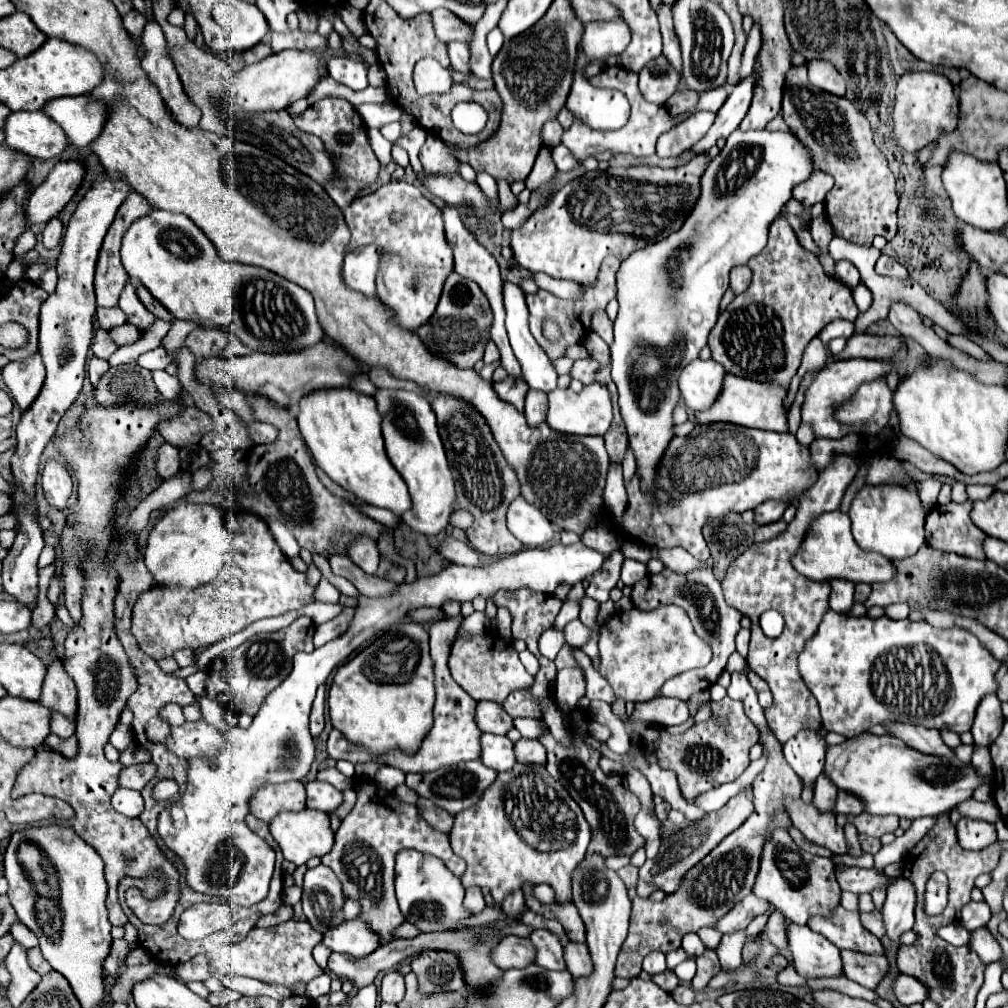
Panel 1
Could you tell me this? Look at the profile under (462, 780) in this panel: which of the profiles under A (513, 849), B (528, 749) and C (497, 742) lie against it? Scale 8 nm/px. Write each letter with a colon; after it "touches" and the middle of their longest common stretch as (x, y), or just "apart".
A: touches (480, 797)
B: apart
C: touches (488, 766)

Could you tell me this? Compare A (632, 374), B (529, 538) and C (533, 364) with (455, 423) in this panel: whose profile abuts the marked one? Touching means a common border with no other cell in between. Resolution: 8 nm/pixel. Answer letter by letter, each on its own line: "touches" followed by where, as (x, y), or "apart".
A: apart
B: touches (508, 528)
C: apart

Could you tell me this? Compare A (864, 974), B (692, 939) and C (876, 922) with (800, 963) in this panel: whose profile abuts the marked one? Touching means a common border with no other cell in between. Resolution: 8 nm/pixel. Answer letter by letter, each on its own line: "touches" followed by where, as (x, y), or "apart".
A: touches (841, 962)
B: apart
C: apart

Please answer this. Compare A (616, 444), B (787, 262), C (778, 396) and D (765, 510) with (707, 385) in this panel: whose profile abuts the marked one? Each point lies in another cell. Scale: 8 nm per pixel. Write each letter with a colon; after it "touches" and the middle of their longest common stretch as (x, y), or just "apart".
A: apart
B: touches (720, 364)
C: touches (717, 398)
D: apart

